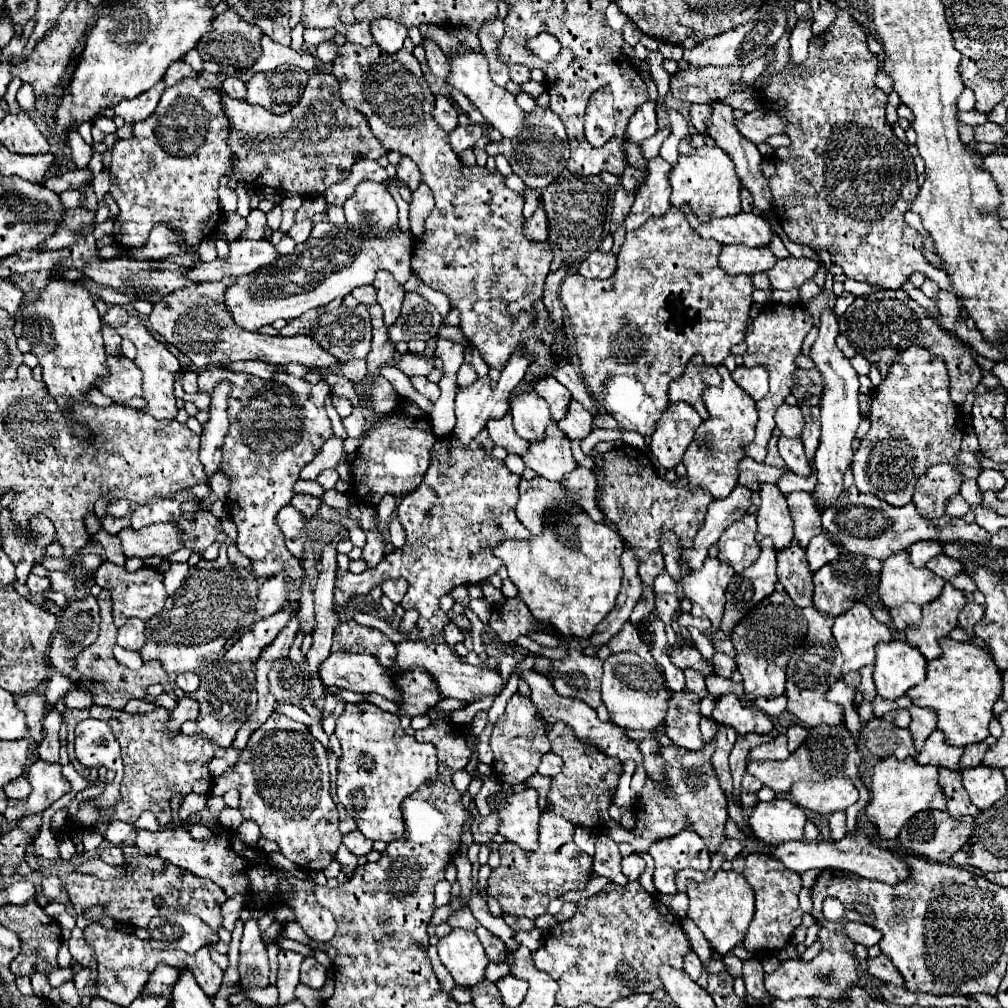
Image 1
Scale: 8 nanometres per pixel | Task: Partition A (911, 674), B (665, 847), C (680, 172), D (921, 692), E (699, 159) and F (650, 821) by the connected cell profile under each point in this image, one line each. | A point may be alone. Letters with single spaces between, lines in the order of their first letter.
A
B
C E
D
F

